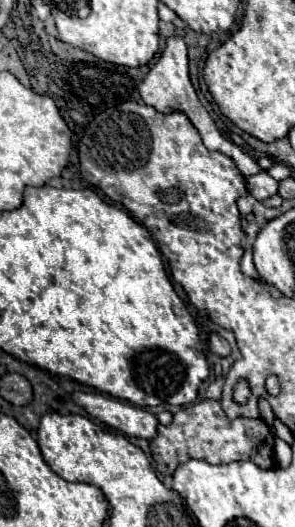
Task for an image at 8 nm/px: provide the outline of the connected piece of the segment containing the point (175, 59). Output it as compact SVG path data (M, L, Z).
M172 36L172 38L166 40L166 48L164 48L160 60L150 68L150 72L146 74L146 78L138 86L138 92L140 92L140 96L144 100L144 104L154 106L162 114L170 114L170 112L186 114L190 118L190 122L196 126L196 130L200 132L202 142L206 144L206 148L218 150L218 152L226 154L228 158L232 158L244 176L252 176L252 174L258 174L262 170L260 164L256 162L256 158L242 152L232 140L228 140L226 136L220 134L214 120L206 112L204 104L198 100L198 94L196 94L196 90L194 90L194 86L190 82L190 76L188 76L188 48L186 48L186 42L180 36Z

